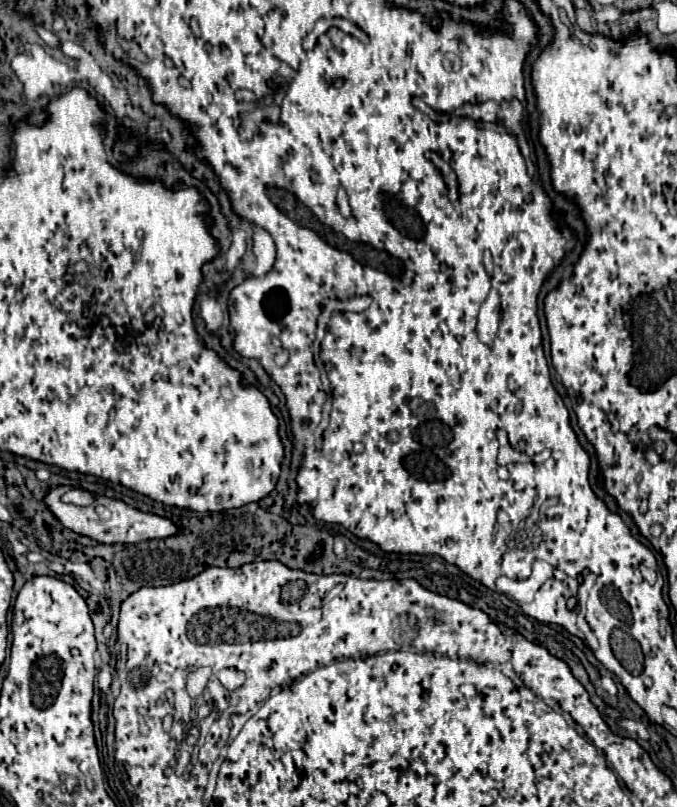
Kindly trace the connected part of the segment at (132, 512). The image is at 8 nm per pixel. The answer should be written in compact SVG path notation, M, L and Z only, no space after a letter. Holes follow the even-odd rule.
M57 487L57 489L51 489L49 495L45 497L45 503L47 507L53 511L53 515L71 531L79 533L79 535L85 535L85 537L91 537L99 543L139 543L139 541L147 541L147 539L167 539L167 537L173 537L173 535L179 535L179 527L167 519L167 517L159 517L159 515L153 515L153 513L143 513L135 507L129 507L125 505L123 501L115 501L115 499L107 499L107 497L97 497L93 505L89 507L79 507L79 505L73 505L73 503L63 503L61 501L61 495L67 493L67 487ZM103 505L111 511L111 517L109 519L101 519L99 513L97 513L97 507Z

